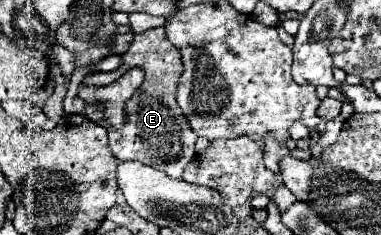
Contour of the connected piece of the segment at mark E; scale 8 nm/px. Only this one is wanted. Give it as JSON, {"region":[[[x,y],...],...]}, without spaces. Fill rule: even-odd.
{"region":[[[151,28],[147,32],[135,34],[129,50],[123,54],[123,64],[115,72],[99,72],[85,82],[93,86],[107,86],[109,82],[117,80],[121,72],[139,66],[145,70],[145,80],[143,84],[135,90],[133,98],[129,100],[127,106],[127,124],[123,128],[107,128],[109,132],[109,148],[115,158],[119,160],[139,160],[145,162],[155,162],[155,168],[167,172],[171,178],[181,178],[183,176],[183,162],[191,162],[195,158],[195,140],[197,136],[193,130],[189,130],[189,124],[185,124],[185,116],[181,114],[181,108],[175,102],[175,88],[177,88],[177,78],[181,76],[181,54],[179,50],[165,38],[163,28]]]}

